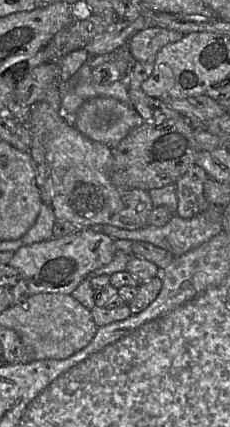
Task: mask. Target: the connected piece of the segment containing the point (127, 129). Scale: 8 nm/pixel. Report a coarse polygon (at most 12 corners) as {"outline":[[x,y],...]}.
{"outline":[[100,96],[73,125],[114,148],[144,122],[131,104]]}

